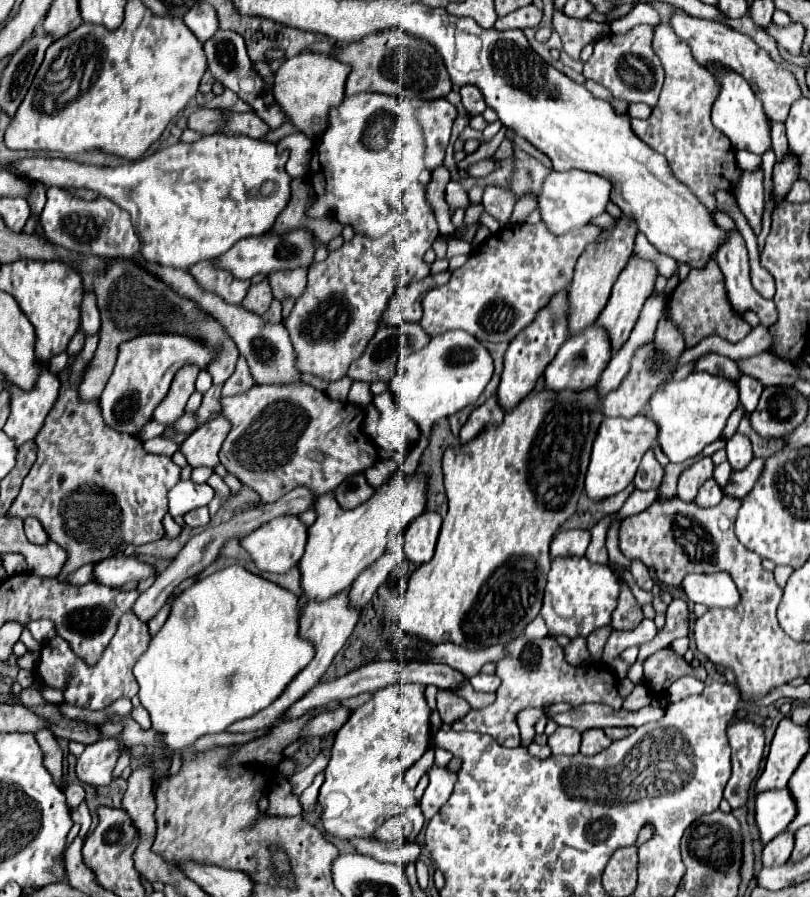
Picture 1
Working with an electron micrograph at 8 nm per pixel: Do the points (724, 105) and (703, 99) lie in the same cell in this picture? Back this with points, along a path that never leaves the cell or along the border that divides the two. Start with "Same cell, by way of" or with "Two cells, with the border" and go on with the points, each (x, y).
Two cells, with the border (710, 73), (720, 80), (719, 95), (712, 109), (712, 123), (715, 128), (718, 128), (723, 133)

